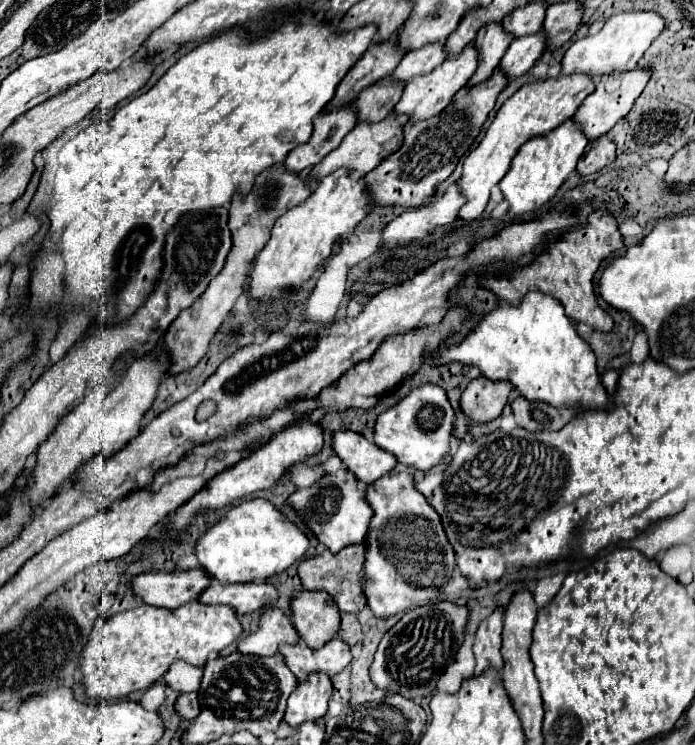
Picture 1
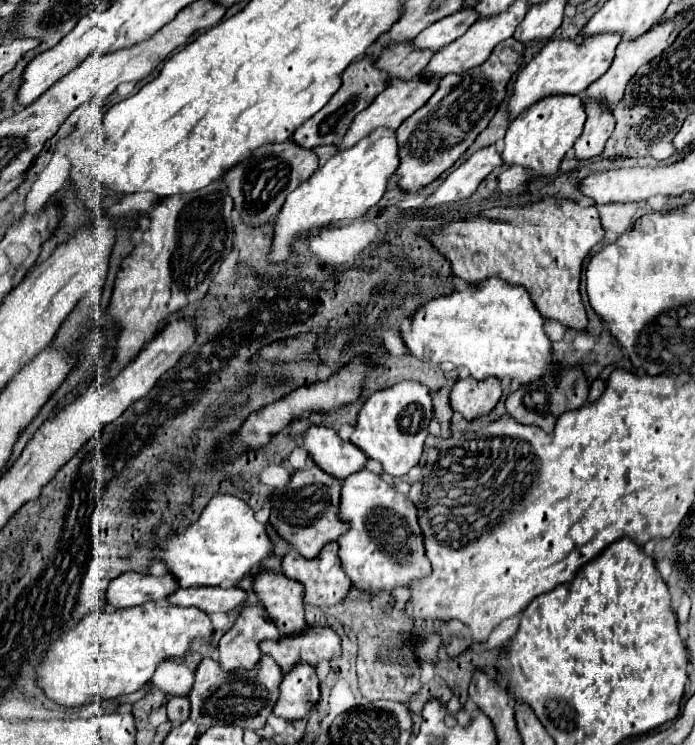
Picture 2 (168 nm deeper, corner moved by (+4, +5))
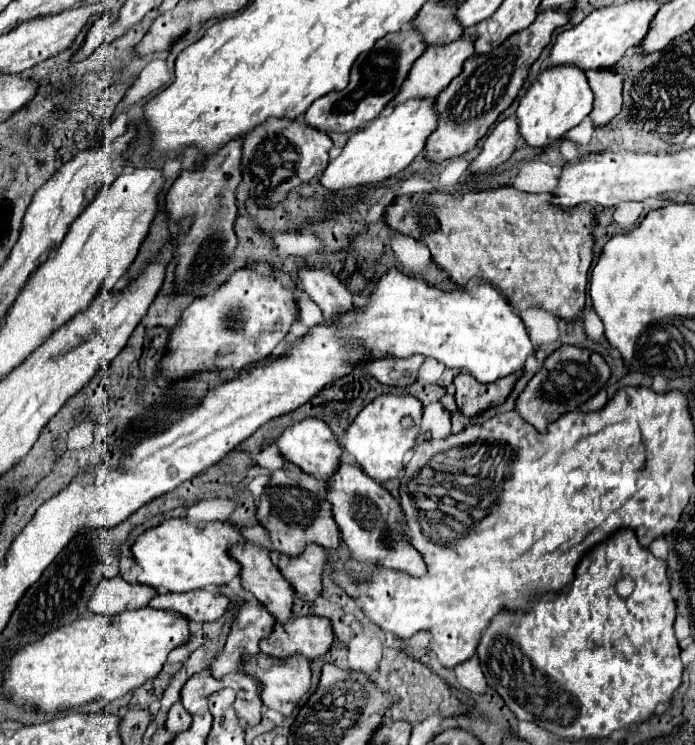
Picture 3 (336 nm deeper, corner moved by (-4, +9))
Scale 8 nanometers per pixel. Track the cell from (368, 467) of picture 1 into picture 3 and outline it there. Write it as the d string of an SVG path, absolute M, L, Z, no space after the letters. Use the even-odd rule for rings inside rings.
M308 417L300 423L294 423L292 427L288 427L278 439L276 439L278 449L282 451L282 455L298 465L302 471L318 477L318 479L330 479L332 473L340 467L342 463L342 449L340 443L336 439L336 435L332 433L332 429L326 425L326 421L318 419L318 417Z

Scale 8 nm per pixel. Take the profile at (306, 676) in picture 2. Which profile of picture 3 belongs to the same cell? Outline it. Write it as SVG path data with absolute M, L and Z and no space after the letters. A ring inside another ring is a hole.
M264 653L248 657L244 663L244 671L252 677L256 677L262 683L262 701L268 709L280 711L282 715L292 715L296 709L298 701L308 693L310 683L312 683L312 671L310 671L310 661L300 655L292 655L286 659L274 659L266 657Z

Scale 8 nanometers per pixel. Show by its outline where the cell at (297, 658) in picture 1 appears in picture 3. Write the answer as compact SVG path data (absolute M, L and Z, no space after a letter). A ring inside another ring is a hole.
M306 615L294 617L288 623L276 622L270 636L260 641L259 648L264 654L277 659L284 659L290 655L304 655L312 661L324 657L332 641L332 623L324 617Z

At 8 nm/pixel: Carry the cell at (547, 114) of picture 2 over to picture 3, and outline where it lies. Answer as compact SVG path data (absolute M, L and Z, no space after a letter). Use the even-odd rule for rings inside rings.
M560 65L554 69L542 71L528 93L520 99L520 107L516 111L520 137L526 145L544 149L564 137L566 131L580 125L592 113L592 91L588 87L586 75L576 69L576 65Z

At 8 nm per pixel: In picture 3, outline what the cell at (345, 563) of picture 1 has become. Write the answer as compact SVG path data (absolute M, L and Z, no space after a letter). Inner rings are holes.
M312 543L298 557L282 555L278 561L278 569L292 583L300 599L314 601L322 593L322 571L326 561L328 549Z

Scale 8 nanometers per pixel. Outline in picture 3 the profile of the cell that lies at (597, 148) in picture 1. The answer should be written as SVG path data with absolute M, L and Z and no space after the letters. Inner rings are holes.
M604 69L588 71L586 77L594 93L592 123L596 127L604 127L622 111L622 75Z

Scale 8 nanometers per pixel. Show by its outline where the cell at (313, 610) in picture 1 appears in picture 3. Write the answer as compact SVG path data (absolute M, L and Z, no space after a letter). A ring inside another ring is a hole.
M244 543L244 545L234 545L232 547L232 557L242 565L242 587L246 591L250 591L270 613L278 623L290 621L292 617L292 607L294 607L294 597L296 591L292 589L292 585L288 585L288 581L282 577L280 569L276 569L276 565L270 561L268 549L252 545L252 543Z

